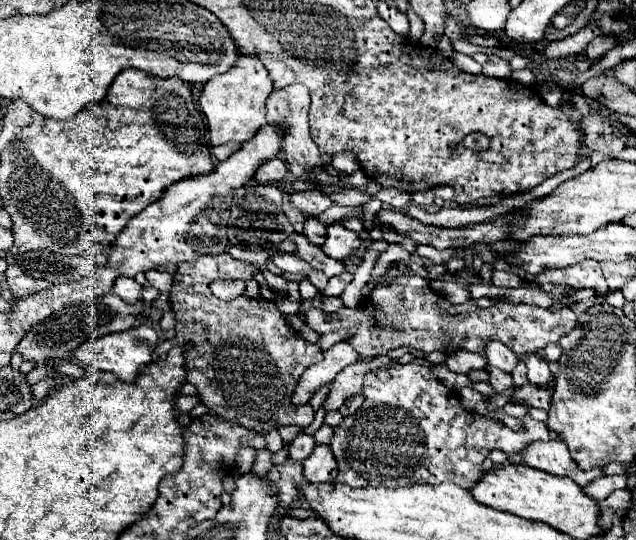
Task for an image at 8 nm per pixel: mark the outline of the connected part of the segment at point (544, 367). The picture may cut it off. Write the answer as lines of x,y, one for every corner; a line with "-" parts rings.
530,354
526,360
526,366
528,366
530,384
540,386
540,388
548,388
552,384
552,372
544,358
540,358
538,354

